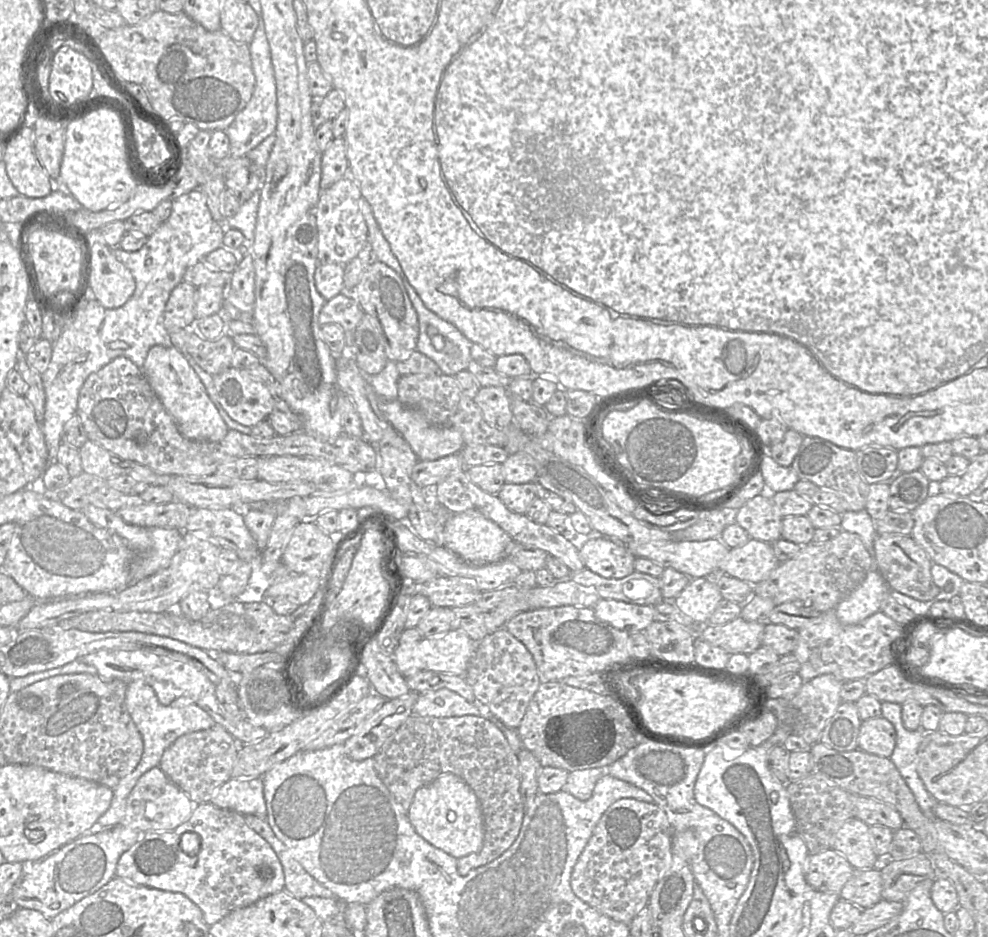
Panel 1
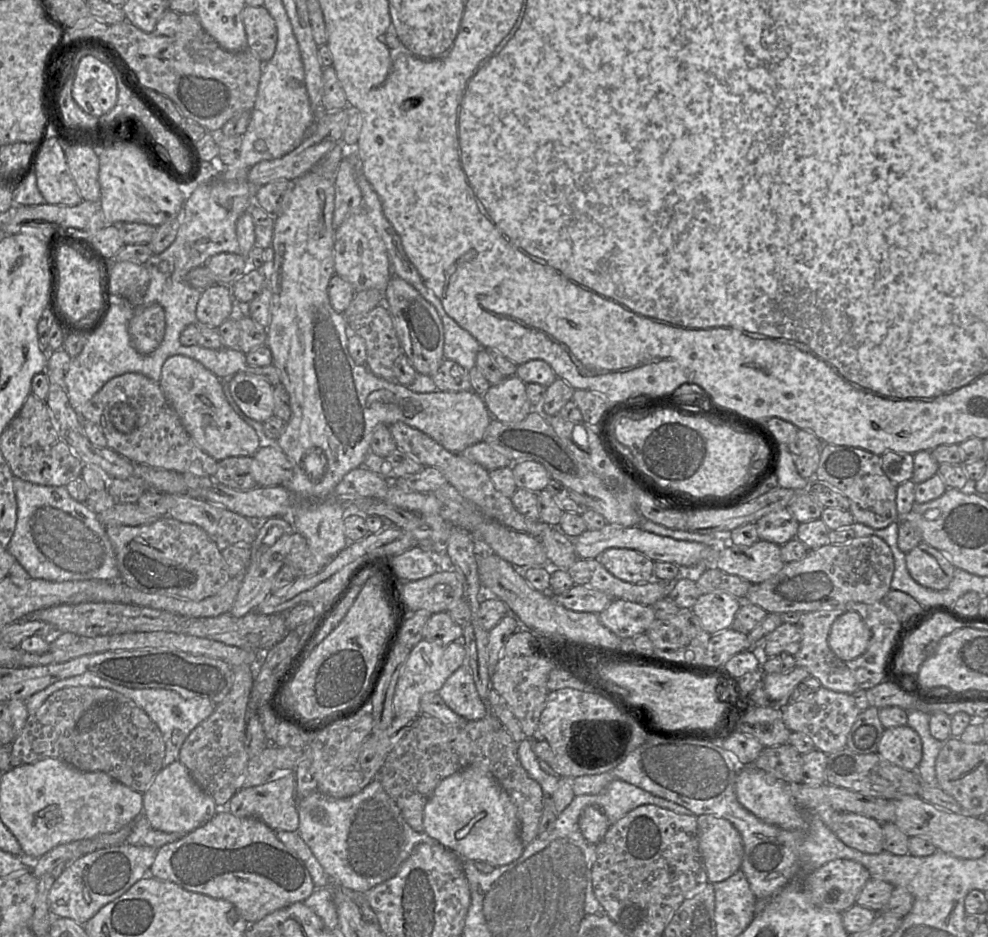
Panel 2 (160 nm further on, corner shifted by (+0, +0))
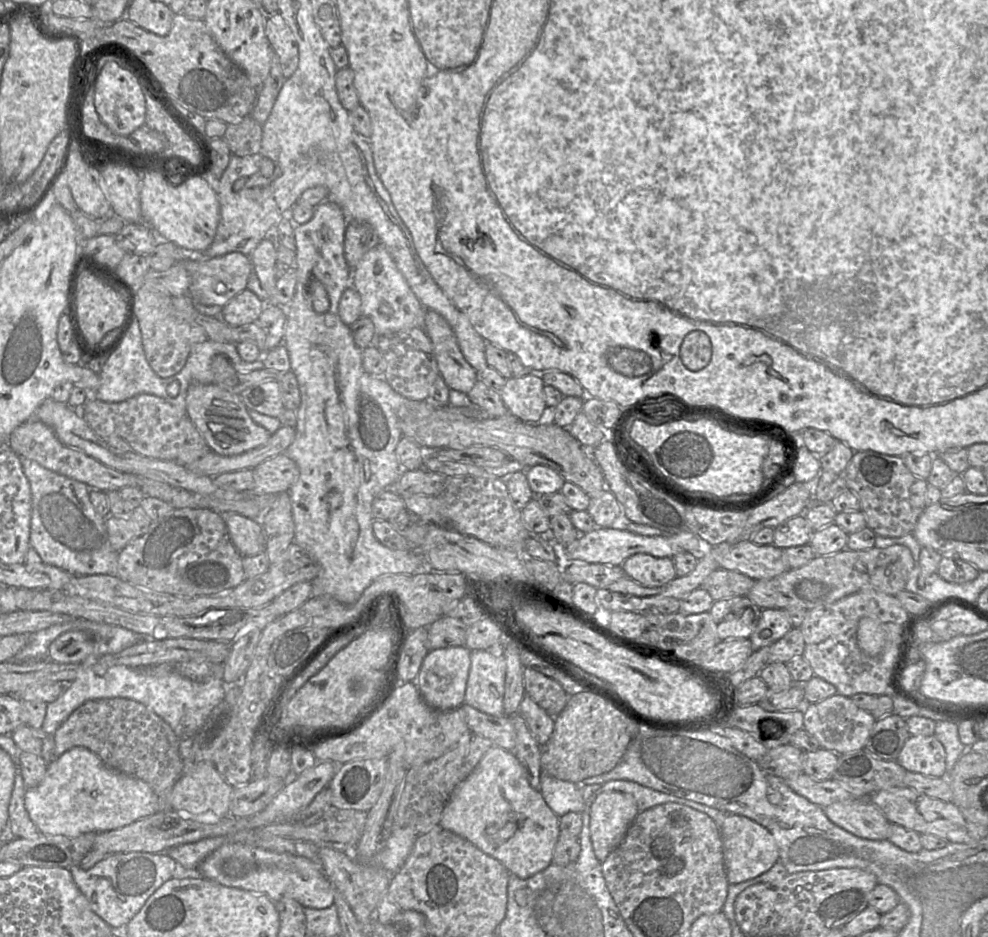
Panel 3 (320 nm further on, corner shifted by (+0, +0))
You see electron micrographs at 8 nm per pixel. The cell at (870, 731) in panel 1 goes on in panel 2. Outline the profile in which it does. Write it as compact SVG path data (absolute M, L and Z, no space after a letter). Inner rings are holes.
M909 726L885 729L877 753L894 765L916 771L922 759L922 742Z

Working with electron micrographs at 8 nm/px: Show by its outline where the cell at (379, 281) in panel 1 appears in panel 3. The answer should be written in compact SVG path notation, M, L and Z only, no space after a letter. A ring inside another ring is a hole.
M427 309L422 329L431 340L444 382L450 389L467 394L478 380L478 372L464 358L449 323L436 311Z

